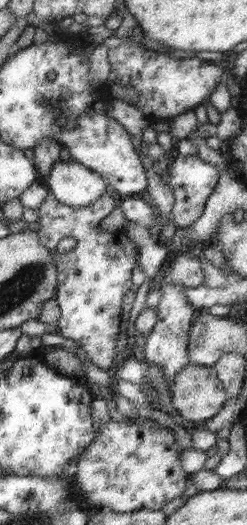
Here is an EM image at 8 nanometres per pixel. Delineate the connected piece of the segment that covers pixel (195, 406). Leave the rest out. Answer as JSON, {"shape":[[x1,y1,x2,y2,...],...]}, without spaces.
{"shape":[[189,365,169,384,171,403,181,417,200,423,223,409,227,395,212,368]]}

